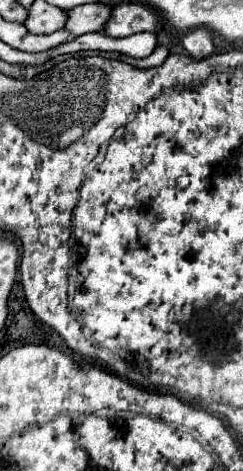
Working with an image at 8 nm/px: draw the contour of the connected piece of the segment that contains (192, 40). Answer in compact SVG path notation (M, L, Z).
M203 27L189 31L183 37L183 47L189 51L189 55L193 59L205 59L205 57L209 57L215 51L211 33L207 29L203 29Z

